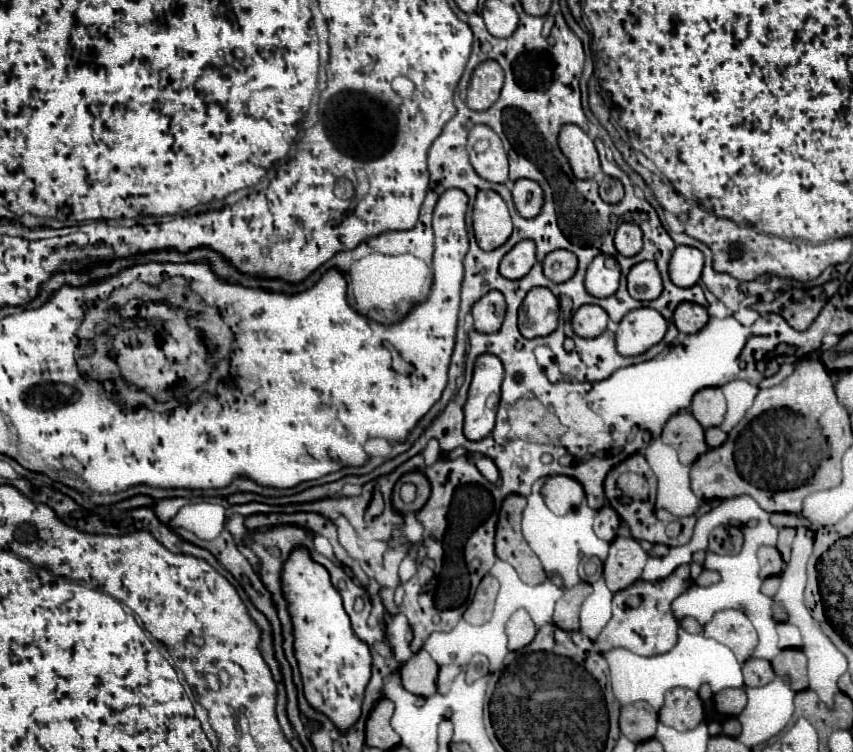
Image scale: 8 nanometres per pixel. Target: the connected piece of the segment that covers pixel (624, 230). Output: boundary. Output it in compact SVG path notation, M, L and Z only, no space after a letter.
M621 224L615 234L615 248L623 256L635 256L641 250L641 228L637 224Z

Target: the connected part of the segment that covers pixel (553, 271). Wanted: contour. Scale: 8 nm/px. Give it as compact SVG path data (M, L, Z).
M553 250L543 260L543 272L553 282L567 282L577 272L577 256L569 250Z

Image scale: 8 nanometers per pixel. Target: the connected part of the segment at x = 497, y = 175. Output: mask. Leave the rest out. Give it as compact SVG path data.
M477 124L469 132L467 152L475 172L481 178L489 182L499 182L499 184L507 182L507 172L509 172L507 154L503 150L501 138L489 126Z

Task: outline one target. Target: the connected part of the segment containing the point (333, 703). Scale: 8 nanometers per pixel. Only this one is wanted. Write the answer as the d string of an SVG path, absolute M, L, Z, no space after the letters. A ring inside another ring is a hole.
M297 546L291 552L293 556L285 562L285 576L281 576L281 588L285 588L285 600L289 600L287 610L293 622L293 648L303 680L303 694L317 712L323 712L345 734L361 716L363 694L371 680L371 652L351 630L341 594L329 582L327 568L309 560L307 548ZM317 688L323 688L323 704L317 704L321 700Z

